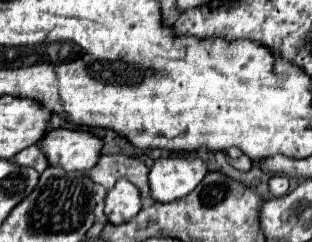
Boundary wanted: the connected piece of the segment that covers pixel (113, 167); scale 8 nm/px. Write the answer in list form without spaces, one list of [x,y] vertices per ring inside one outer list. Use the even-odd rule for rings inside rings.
[[[121,154],[101,156],[99,164],[93,170],[89,170],[89,176],[91,176],[93,182],[105,186],[107,190],[113,188],[115,180],[127,178],[141,190],[143,198],[151,196],[149,180],[147,180],[149,168],[141,160],[135,160],[135,158],[129,158],[129,156],[121,156]]]

